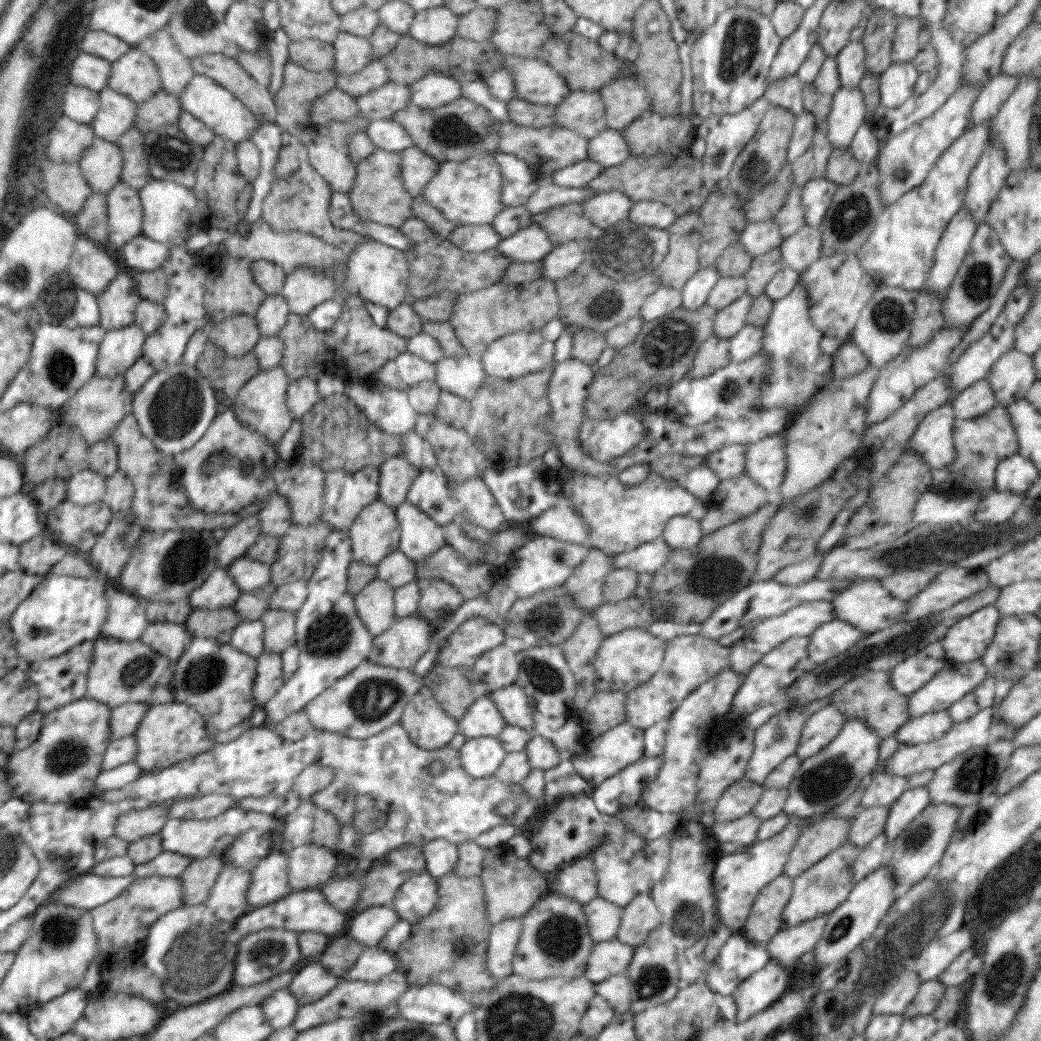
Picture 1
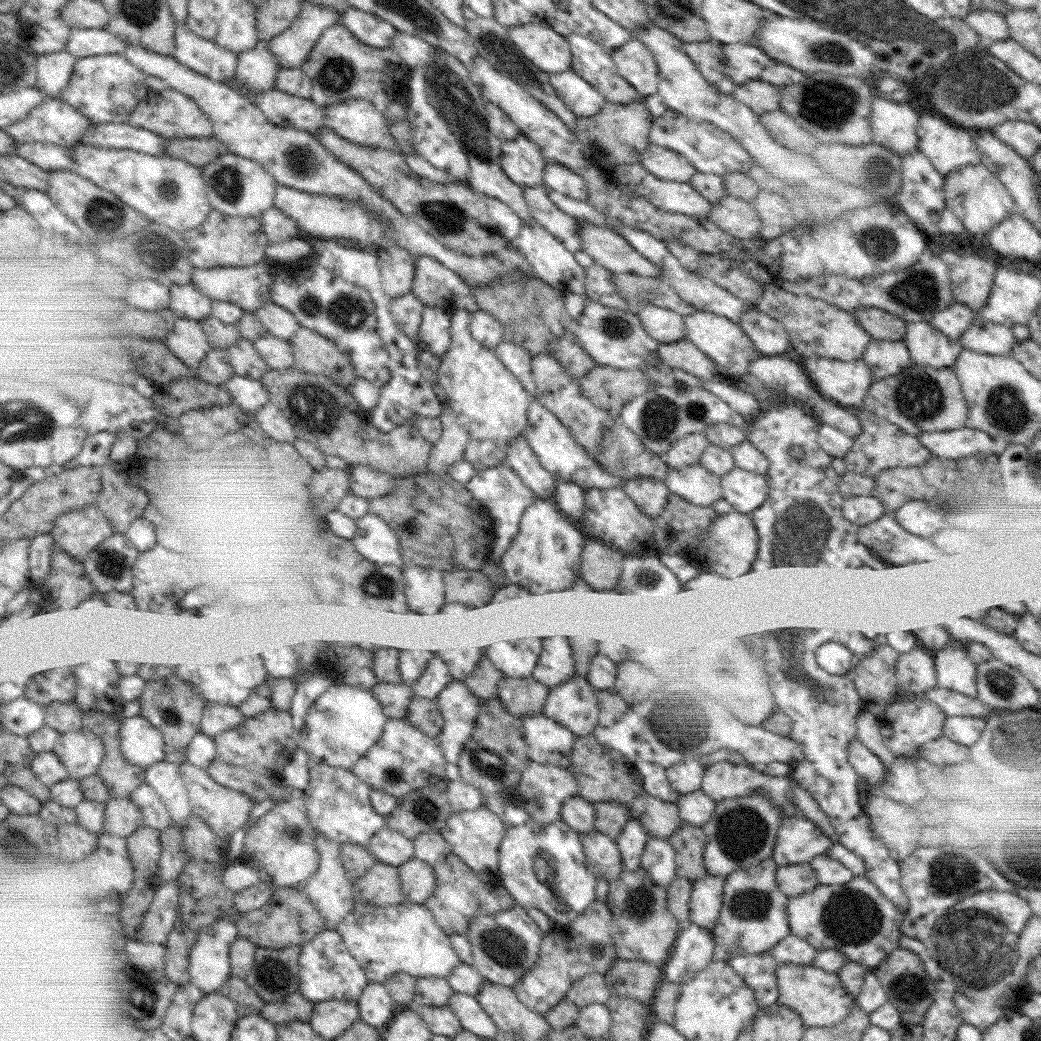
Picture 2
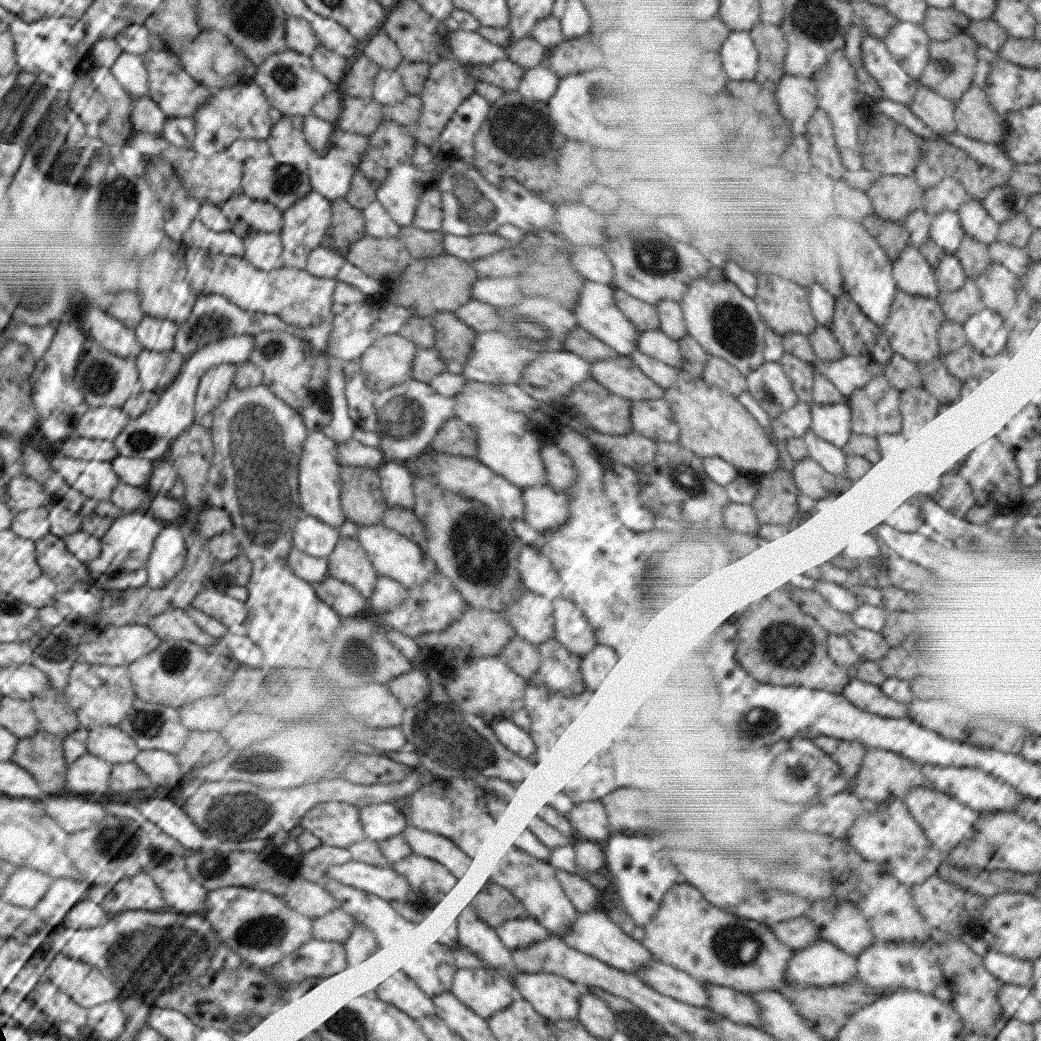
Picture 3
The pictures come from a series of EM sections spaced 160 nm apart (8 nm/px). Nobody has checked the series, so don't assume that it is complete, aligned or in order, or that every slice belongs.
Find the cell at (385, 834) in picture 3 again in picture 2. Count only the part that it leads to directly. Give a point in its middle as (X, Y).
(736, 216)

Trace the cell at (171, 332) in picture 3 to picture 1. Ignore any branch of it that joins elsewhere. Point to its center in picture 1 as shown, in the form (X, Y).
(206, 839)

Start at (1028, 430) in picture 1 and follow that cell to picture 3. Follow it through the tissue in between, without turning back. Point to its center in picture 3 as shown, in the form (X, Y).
(821, 966)

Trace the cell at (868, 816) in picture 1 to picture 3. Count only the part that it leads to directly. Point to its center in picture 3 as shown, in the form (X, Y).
(335, 927)

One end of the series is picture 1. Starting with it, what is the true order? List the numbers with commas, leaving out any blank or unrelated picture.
1, 2, 3

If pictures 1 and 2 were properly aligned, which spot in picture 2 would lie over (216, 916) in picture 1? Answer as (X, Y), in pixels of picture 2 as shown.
(981, 733)

